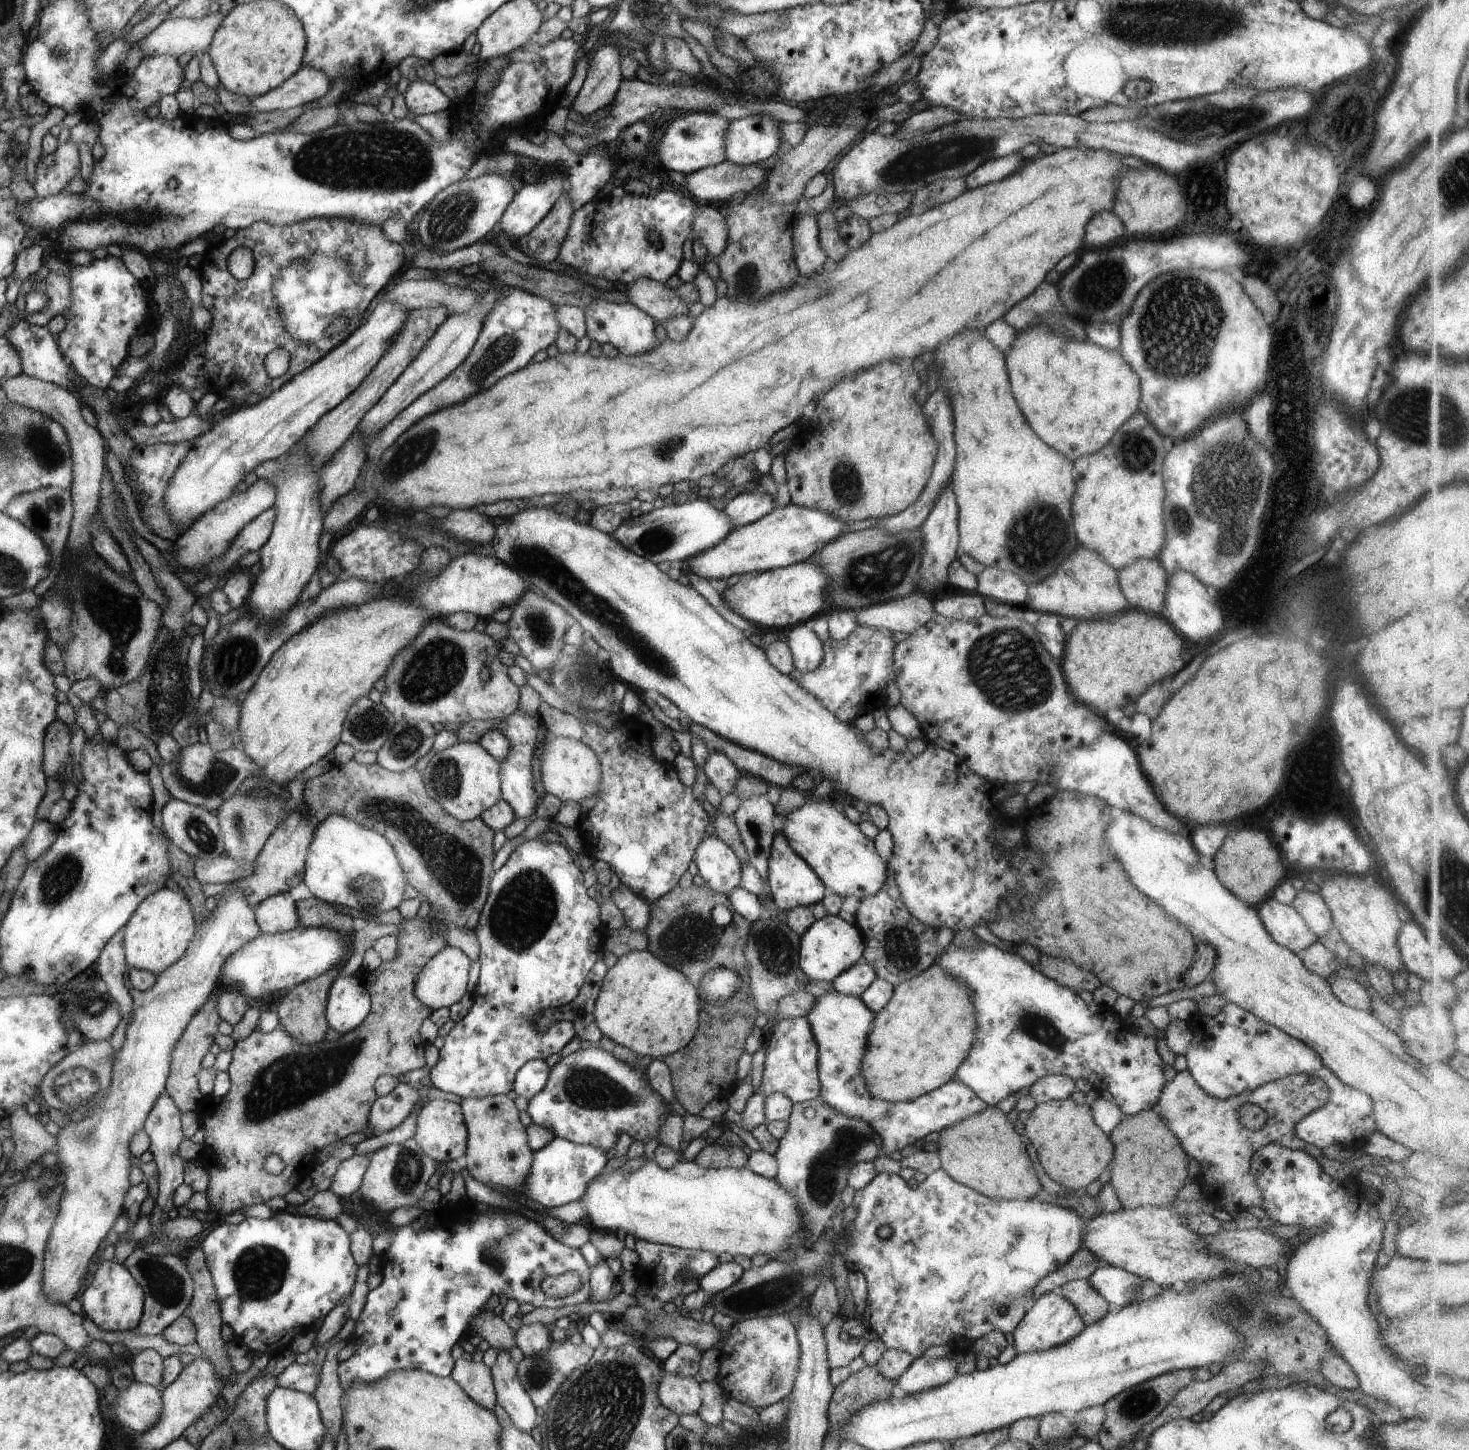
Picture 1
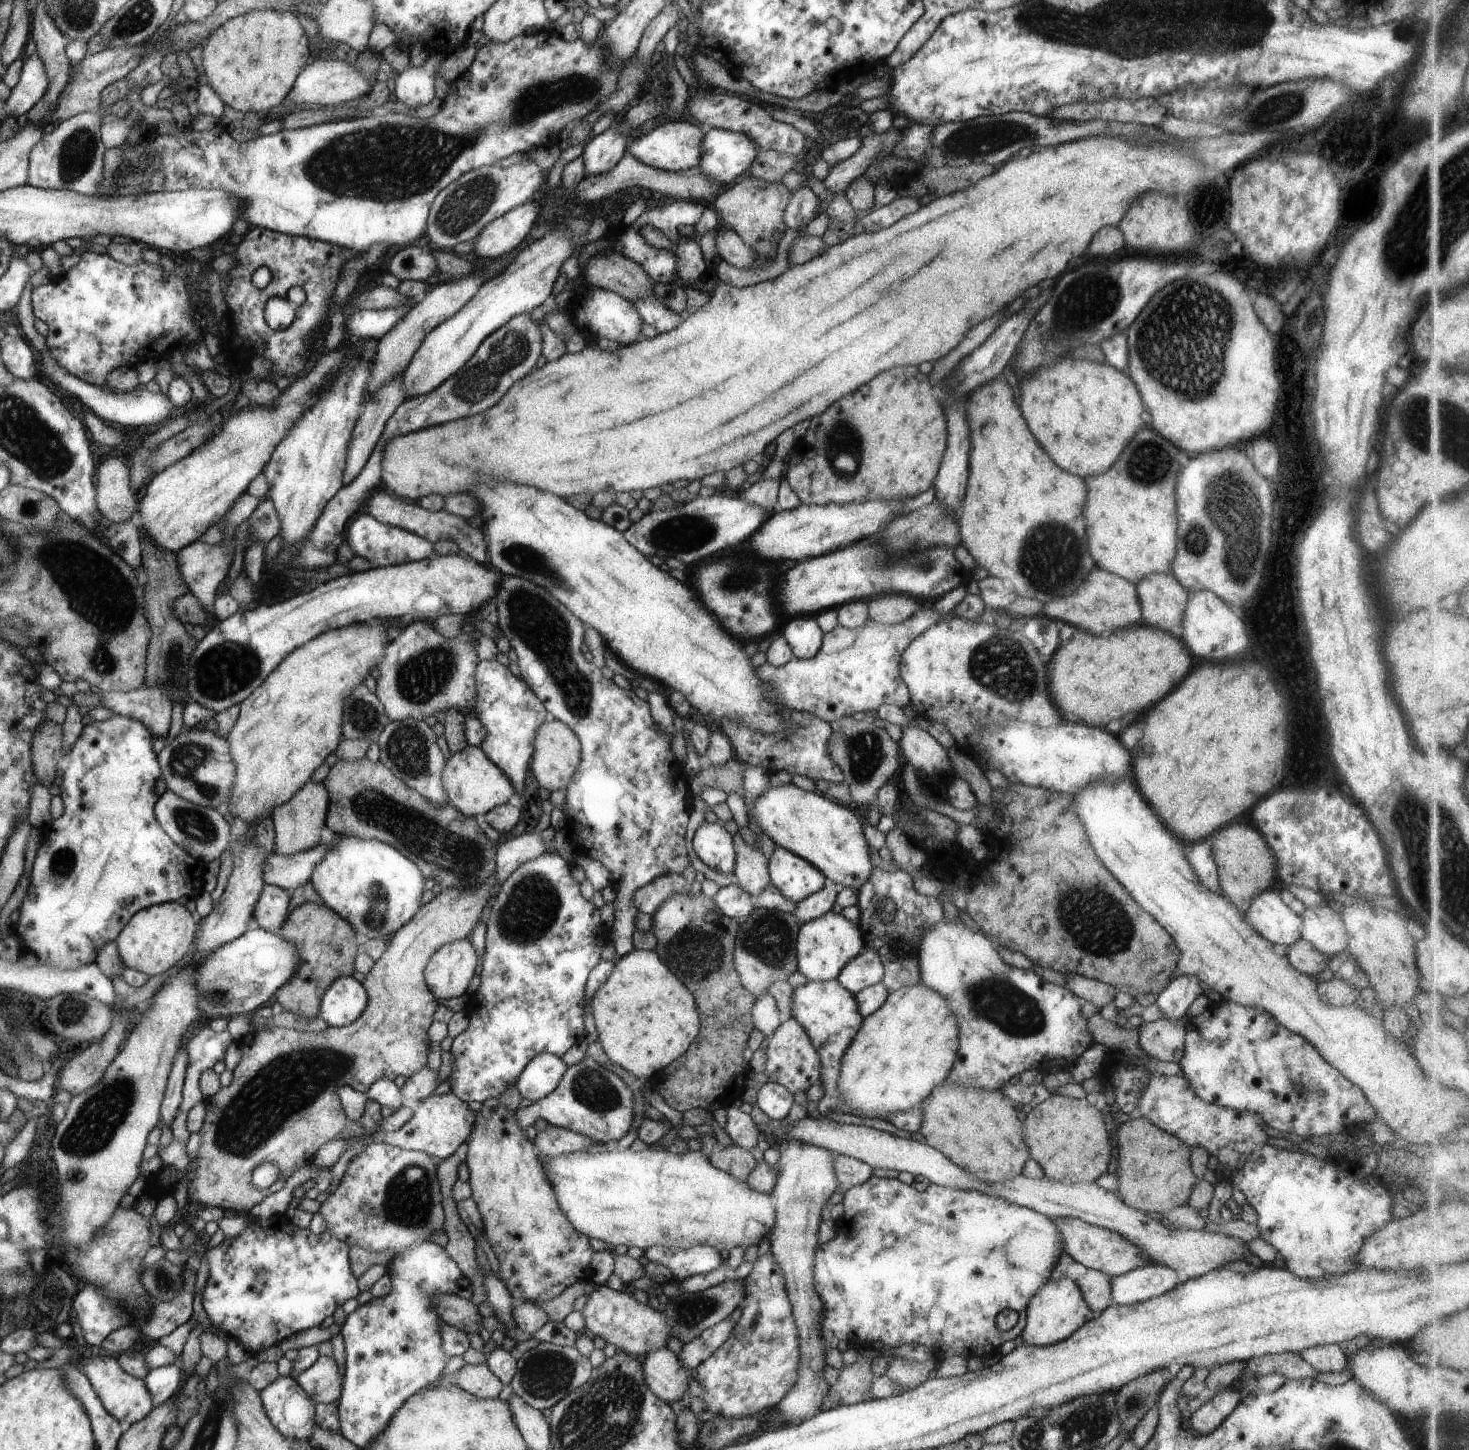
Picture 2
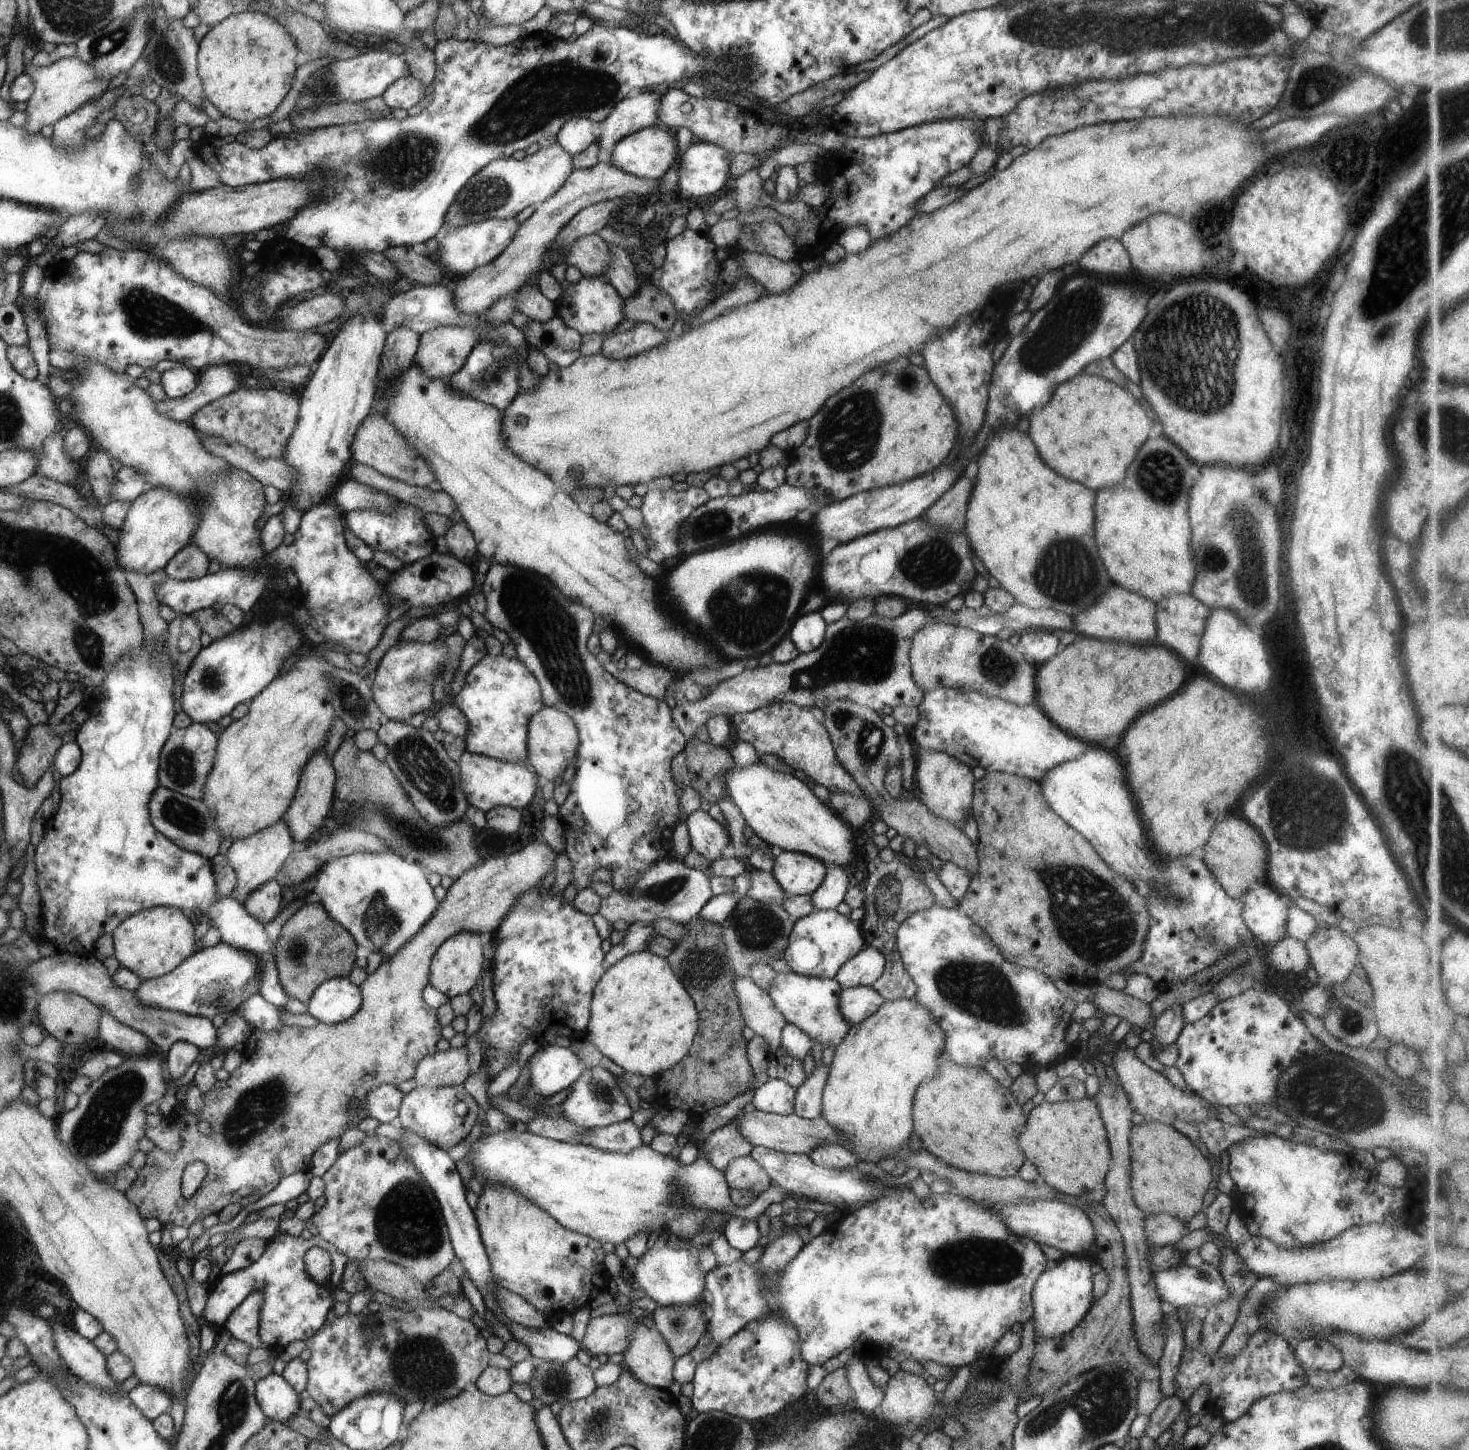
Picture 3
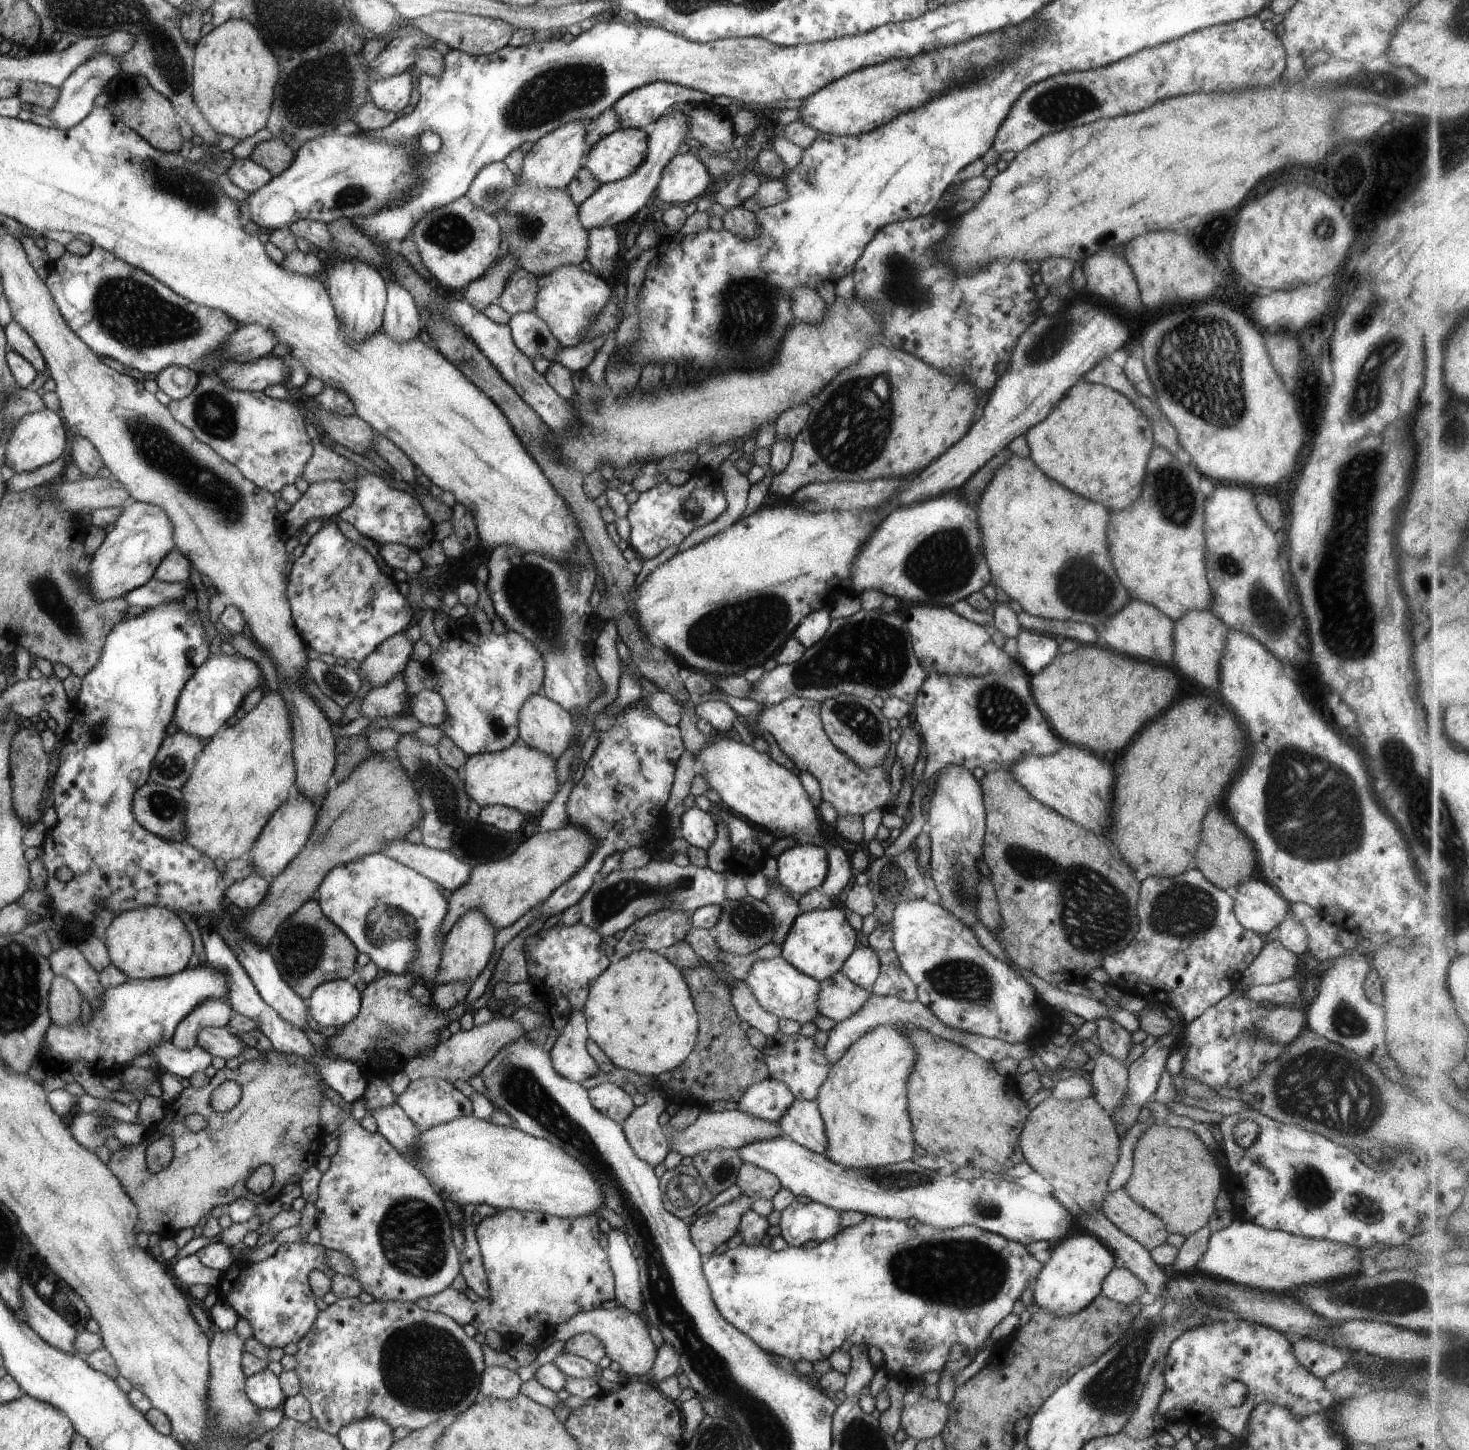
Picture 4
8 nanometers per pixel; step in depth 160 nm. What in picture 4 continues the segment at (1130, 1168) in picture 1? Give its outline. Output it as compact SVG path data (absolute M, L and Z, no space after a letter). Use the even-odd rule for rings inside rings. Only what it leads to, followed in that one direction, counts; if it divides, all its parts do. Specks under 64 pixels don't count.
M1153 1122L1136 1142L1136 1149L1133 1151L1133 1169L1124 1190L1134 1202L1161 1218L1162 1222L1166 1223L1166 1230L1169 1233L1178 1232L1189 1237L1199 1228L1206 1226L1209 1216L1216 1210L1215 1200L1222 1188L1225 1188L1225 1180L1225 1174L1217 1160L1196 1133L1184 1127Z

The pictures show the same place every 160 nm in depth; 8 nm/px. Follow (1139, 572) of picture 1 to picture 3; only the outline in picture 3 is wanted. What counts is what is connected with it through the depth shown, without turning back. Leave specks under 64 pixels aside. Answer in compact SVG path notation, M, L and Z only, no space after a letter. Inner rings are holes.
M1170 593L1155 603L1158 612L1155 614L1157 636L1156 644L1164 645L1178 653L1186 662L1198 656L1200 639L1205 629L1205 620L1209 608L1192 596L1192 593Z

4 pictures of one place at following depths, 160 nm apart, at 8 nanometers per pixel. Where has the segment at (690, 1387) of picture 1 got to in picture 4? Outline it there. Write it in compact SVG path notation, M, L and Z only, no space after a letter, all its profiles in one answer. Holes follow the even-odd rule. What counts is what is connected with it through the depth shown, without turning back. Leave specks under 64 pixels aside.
M618 1305L614 1310L594 1309L585 1313L578 1313L569 1321L558 1324L553 1333L555 1340L567 1341L574 1335L591 1332L597 1335L605 1344L605 1350L612 1361L621 1366L620 1373L626 1379L641 1379L650 1381L654 1361L657 1357L657 1347L650 1337L647 1321L638 1313Z

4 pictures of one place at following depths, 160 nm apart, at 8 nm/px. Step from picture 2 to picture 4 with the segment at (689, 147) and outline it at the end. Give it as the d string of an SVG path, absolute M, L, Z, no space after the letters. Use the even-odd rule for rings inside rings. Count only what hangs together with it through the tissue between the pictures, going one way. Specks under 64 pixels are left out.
M644 129L615 130L589 147L584 167L604 183L613 183L631 174L643 165L649 151Z

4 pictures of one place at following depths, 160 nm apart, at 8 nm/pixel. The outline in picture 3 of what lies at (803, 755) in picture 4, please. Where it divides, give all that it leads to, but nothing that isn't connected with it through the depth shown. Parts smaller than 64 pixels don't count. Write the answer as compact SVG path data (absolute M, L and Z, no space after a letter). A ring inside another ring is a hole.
M777 702L749 713L734 714L732 721L736 726L736 736L751 744L759 754L774 754L792 770L804 772L813 782L822 784L830 793L851 792L863 797L857 782L838 762L835 750L824 724L825 714L818 707L799 707L792 703Z

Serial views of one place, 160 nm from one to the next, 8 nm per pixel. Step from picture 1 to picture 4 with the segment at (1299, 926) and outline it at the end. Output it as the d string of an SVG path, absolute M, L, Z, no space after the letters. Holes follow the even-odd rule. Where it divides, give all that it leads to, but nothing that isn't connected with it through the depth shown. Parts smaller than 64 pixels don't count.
M1248 879L1235 891L1233 911L1238 922L1256 934L1270 934L1291 913L1288 901L1268 883Z

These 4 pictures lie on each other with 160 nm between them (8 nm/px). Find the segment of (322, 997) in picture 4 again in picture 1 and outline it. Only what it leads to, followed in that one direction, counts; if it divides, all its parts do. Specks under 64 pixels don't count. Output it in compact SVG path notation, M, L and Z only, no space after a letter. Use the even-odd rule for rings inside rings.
M356 976L339 978L329 992L325 1018L329 1028L342 1034L350 1033L365 1023L372 1012L372 996L356 980Z

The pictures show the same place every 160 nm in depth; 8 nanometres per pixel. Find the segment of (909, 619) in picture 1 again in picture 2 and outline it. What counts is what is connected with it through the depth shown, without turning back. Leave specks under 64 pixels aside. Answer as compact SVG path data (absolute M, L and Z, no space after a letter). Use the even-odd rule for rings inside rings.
M887 593L870 599L867 604L871 620L879 624L894 625L912 618L923 603L904 594Z

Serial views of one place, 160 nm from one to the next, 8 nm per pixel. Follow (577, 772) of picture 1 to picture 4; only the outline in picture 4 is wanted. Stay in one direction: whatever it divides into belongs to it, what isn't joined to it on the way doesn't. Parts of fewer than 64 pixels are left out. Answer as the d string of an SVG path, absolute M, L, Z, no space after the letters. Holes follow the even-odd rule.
M540 689L538 694L528 698L522 705L520 712L520 739L527 747L537 748L539 751L552 755L554 759L560 758L572 744L575 744L574 724L572 716L564 710L564 707L555 703L553 699L548 698L543 690Z

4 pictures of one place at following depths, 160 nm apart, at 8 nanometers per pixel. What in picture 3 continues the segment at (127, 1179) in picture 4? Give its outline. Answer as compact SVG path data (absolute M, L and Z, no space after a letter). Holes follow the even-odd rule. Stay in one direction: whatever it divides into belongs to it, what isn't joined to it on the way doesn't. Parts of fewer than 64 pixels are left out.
M540 840L506 858L488 858L454 880L447 888L446 897L437 912L413 940L396 957L385 959L374 972L367 974L360 984L364 1004L348 1021L338 1024L319 1022L314 1027L284 1025L273 1031L255 1029L244 1042L245 1051L240 1066L230 1073L228 1080L218 1081L212 1090L203 1094L205 1104L200 1113L193 1114L183 1105L180 1109L176 1106L169 1114L167 1119L182 1131L183 1145L174 1154L158 1147L146 1154L146 1165L136 1170L138 1177L125 1193L129 1201L147 1219L158 1218L162 1224L172 1222L174 1226L188 1229L194 1222L204 1220L210 1214L219 1214L229 1204L239 1204L243 1208L251 1202L258 1202L288 1175L310 1171L310 1158L322 1144L332 1138L340 1138L349 1126L356 1126L369 1116L365 1102L372 1089L386 1082L399 1085L404 1080L414 1078L424 1056L437 1052L436 1042L440 1040L442 1026L436 1020L436 1010L424 1002L422 991L429 985L429 970L441 944L461 932L491 937L508 917L517 898L527 890L542 885L546 874L555 867L556 856L556 852L544 840ZM346 1098L359 1102L358 1118L350 1114ZM199 1120L210 1122L211 1134L200 1133ZM198 1160L206 1164L206 1177L196 1193L184 1199L180 1191L182 1172L187 1164Z

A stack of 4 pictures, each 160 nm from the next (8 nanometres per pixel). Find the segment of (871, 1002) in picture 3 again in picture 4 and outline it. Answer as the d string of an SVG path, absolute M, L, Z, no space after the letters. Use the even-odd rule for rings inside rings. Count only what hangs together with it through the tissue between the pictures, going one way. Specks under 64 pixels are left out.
M841 971L820 982L819 1014L841 1023L850 1018L871 997L870 990L848 980Z

